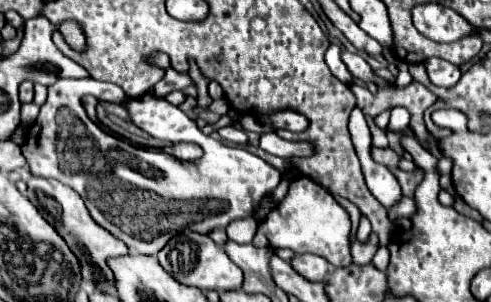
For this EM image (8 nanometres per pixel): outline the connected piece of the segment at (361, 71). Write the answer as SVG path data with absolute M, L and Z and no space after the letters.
M343 52L341 54L343 56L343 62L347 64L347 68L349 68L349 72L355 76L355 78L359 78L359 80L363 80L363 82L375 82L375 74L373 74L373 70L371 70L371 66L359 56L359 54L351 54L351 52Z

